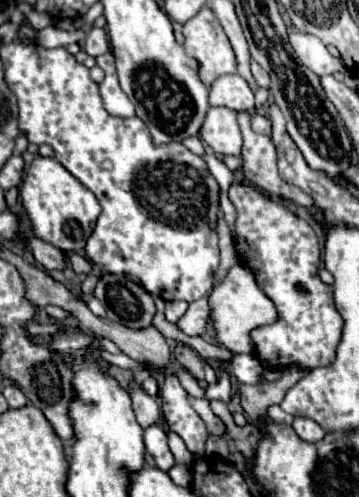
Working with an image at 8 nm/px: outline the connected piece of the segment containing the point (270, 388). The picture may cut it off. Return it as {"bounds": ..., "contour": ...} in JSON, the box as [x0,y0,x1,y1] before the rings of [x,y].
{"bounds":[240,368,308,420],"contour":[[[288,368],[286,372],[282,372],[280,380],[276,380],[276,382],[266,382],[262,378],[260,384],[254,384],[254,386],[240,384],[240,404],[242,404],[244,412],[252,420],[260,420],[260,416],[266,414],[266,408],[270,404],[280,404],[286,390],[290,390],[290,386],[294,386],[306,372],[308,370]]]}

